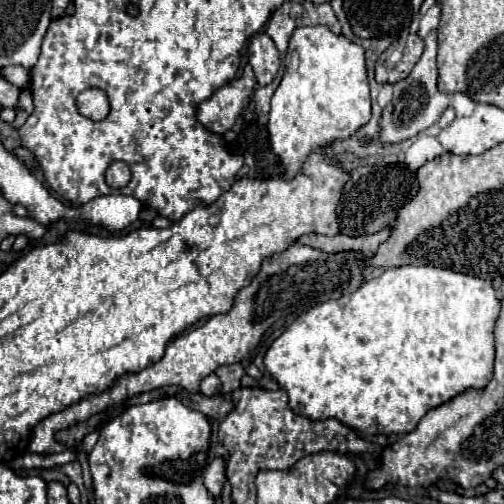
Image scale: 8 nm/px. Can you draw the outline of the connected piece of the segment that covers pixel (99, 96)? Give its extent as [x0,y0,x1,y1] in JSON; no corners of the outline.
[76,90,108,122]

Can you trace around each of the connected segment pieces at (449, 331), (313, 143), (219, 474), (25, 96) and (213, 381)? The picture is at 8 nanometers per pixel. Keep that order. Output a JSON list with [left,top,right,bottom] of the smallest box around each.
[[264,266,500,434],[270,26,370,178],[204,458,226,500],[18,89,34,114],[200,374,220,396]]

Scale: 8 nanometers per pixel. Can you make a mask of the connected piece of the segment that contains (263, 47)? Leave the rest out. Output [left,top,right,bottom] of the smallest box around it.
[248,32,280,86]

